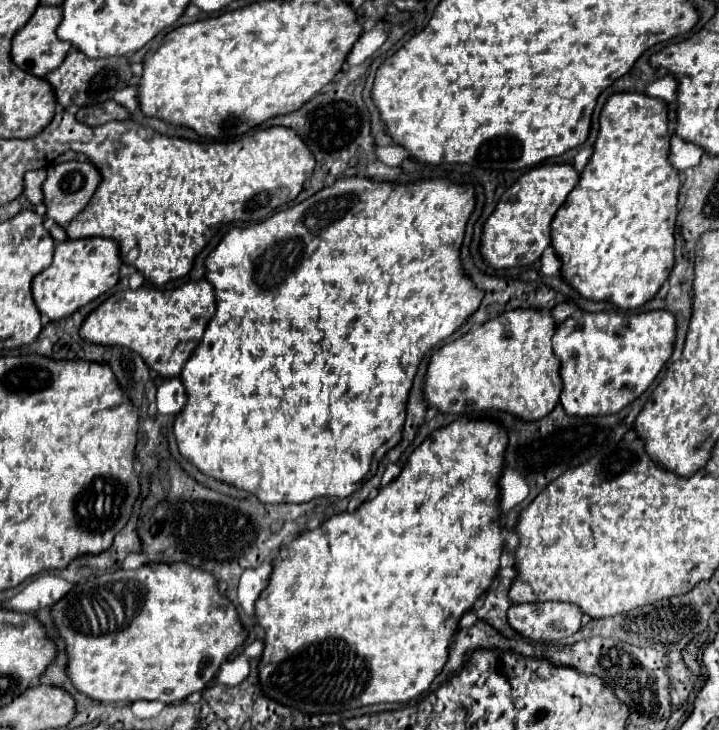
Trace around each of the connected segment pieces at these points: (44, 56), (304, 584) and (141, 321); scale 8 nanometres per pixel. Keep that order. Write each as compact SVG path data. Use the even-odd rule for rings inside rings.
M39 6L35 10L35 14L31 16L31 20L13 36L11 60L21 70L25 70L27 74L33 74L37 78L43 78L53 68L57 68L61 64L61 60L65 60L67 50L71 48L67 42L61 42L55 36L55 28L59 26L59 22L61 22L61 6Z
M461 417L453 424L433 432L433 438L425 438L417 446L401 474L391 480L385 488L379 488L377 496L363 502L355 512L341 512L325 520L319 528L303 532L295 538L287 550L273 560L273 572L267 588L255 602L257 624L265 630L263 654L259 660L259 686L263 694L283 706L295 708L305 714L327 714L343 712L379 702L409 702L429 688L433 678L441 672L447 662L449 638L453 636L459 618L473 608L473 602L489 588L499 568L499 556L503 552L503 538L499 526L499 488L497 480L501 474L503 452L507 446L507 432L489 420L467 420Z
M207 280L187 282L175 290L157 290L153 286L141 286L137 290L123 290L111 294L97 310L93 310L81 324L81 340L101 344L101 346L123 346L137 352L143 362L163 378L173 378L181 374L183 364L189 360L191 352L199 344L209 318L215 314L213 286Z

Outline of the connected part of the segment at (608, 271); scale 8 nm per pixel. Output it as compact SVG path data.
M623 92L623 94L613 94L601 114L599 114L599 134L593 146L593 156L589 158L587 166L581 172L581 180L577 182L577 188L573 188L573 192L569 192L569 200L565 200L565 204L557 210L557 216L553 218L551 224L551 246L555 250L555 254L559 256L559 260L563 262L561 266L561 278L575 290L579 292L585 300L591 302L609 302L619 310L635 310L639 306L643 306L647 300L651 300L659 286L667 280L671 268L673 268L673 230L675 230L675 216L677 216L677 194L679 194L679 172L671 168L671 164L667 162L667 150L669 150L669 130L667 130L667 110L665 110L665 102L657 100L657 98L649 98L645 94L635 94L635 92Z

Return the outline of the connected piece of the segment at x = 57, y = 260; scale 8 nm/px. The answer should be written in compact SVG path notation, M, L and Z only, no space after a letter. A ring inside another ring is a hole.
M81 238L65 240L55 248L55 256L49 268L39 272L31 282L35 306L49 320L63 320L81 306L99 298L111 290L119 280L119 246L109 238Z

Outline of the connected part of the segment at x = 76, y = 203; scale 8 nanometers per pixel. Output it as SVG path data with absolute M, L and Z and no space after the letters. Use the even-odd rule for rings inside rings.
M73 160L73 162L49 166L47 180L43 182L43 204L47 208L45 216L55 220L59 226L65 228L89 204L89 200L93 198L99 182L101 182L101 174L91 162Z

